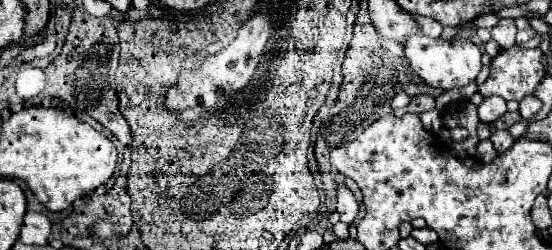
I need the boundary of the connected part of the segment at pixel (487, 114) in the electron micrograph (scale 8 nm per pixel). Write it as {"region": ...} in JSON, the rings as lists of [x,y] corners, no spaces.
{"region":[[[490,96],[484,98],[484,102],[478,106],[478,116],[482,122],[494,122],[496,118],[506,114],[506,100],[498,98],[498,96]]]}

